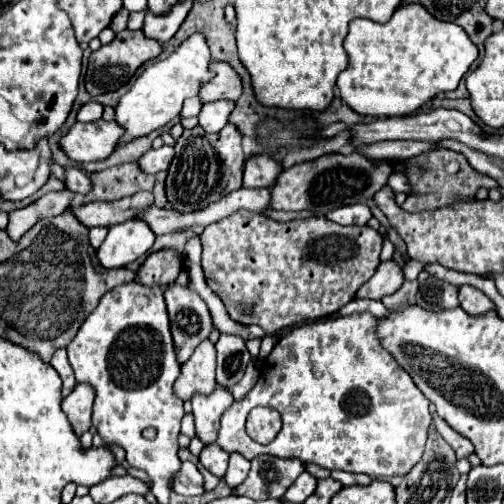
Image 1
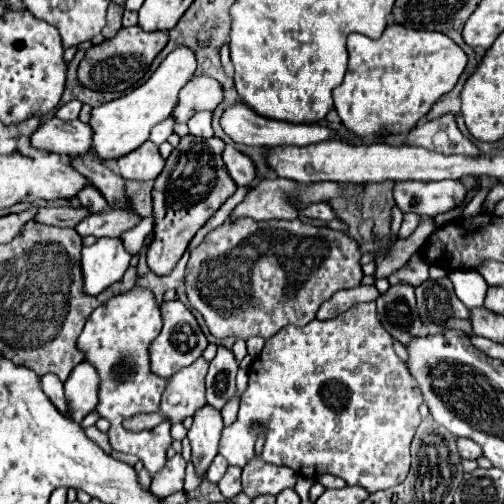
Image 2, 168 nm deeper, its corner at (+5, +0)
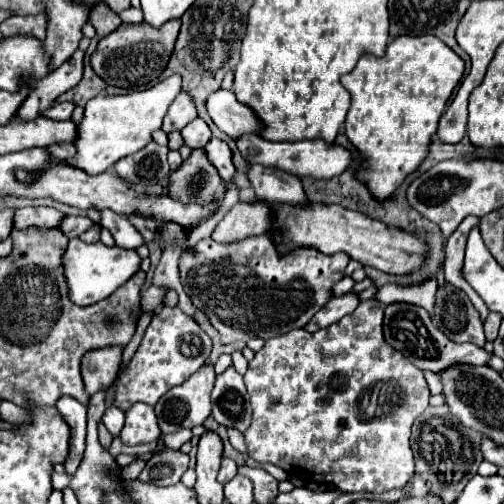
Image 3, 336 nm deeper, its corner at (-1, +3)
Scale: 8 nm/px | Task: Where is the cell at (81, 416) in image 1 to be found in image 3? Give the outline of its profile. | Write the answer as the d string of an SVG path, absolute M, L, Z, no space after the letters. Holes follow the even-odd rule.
M104 347L88 351L82 357L82 379L86 389L108 389L118 375L122 361L122 347Z

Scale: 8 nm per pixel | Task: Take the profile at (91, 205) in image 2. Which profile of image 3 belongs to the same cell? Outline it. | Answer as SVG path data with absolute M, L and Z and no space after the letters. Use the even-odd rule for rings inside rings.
M102 209L100 211L102 215L102 227L106 227L112 237L116 239L116 245L120 247L126 247L126 249L136 249L144 243L142 235L134 229L134 225L120 213L114 213L112 209Z

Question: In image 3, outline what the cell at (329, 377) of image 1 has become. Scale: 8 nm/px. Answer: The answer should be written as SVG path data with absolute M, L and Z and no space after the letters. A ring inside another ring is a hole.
M366 299L362 301L354 313L346 315L338 323L330 325L328 329L320 329L316 333L310 333L306 329L292 329L284 335L276 335L266 341L266 345L256 353L256 357L250 361L248 371L244 375L244 383L250 395L252 403L252 425L244 431L244 441L246 441L246 457L256 461L256 463L272 463L282 467L290 477L300 477L300 479L310 479L316 483L334 483L338 489L350 493L350 491L370 491L370 493L382 493L390 489L404 487L414 473L414 455L410 449L410 427L414 419L428 407L430 391L424 381L424 375L416 365L412 365L402 353L396 353L392 345L386 345L384 335L382 335L382 317L384 317L384 307L376 299Z

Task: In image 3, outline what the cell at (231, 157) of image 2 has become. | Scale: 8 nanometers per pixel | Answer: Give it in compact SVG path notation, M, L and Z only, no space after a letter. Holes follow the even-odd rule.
M212 137L204 149L208 153L208 159L220 171L222 179L228 181L228 183L232 183L234 181L234 175L236 175L236 167L234 167L234 161L232 161L232 149L228 147L228 143L222 141L222 139Z

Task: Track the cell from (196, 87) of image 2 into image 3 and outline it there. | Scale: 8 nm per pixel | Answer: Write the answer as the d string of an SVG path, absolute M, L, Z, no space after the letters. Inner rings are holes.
M180 93L172 105L168 107L168 113L164 117L164 125L162 125L162 131L164 133L170 133L170 131L180 131L184 129L184 125L188 125L192 119L196 119L198 113L196 113L196 105L194 101L190 99L190 93Z

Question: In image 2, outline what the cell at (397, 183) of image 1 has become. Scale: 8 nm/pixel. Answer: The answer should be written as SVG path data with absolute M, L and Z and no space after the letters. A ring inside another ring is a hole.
M406 180L394 186L394 200L402 212L438 216L466 202L460 180Z

